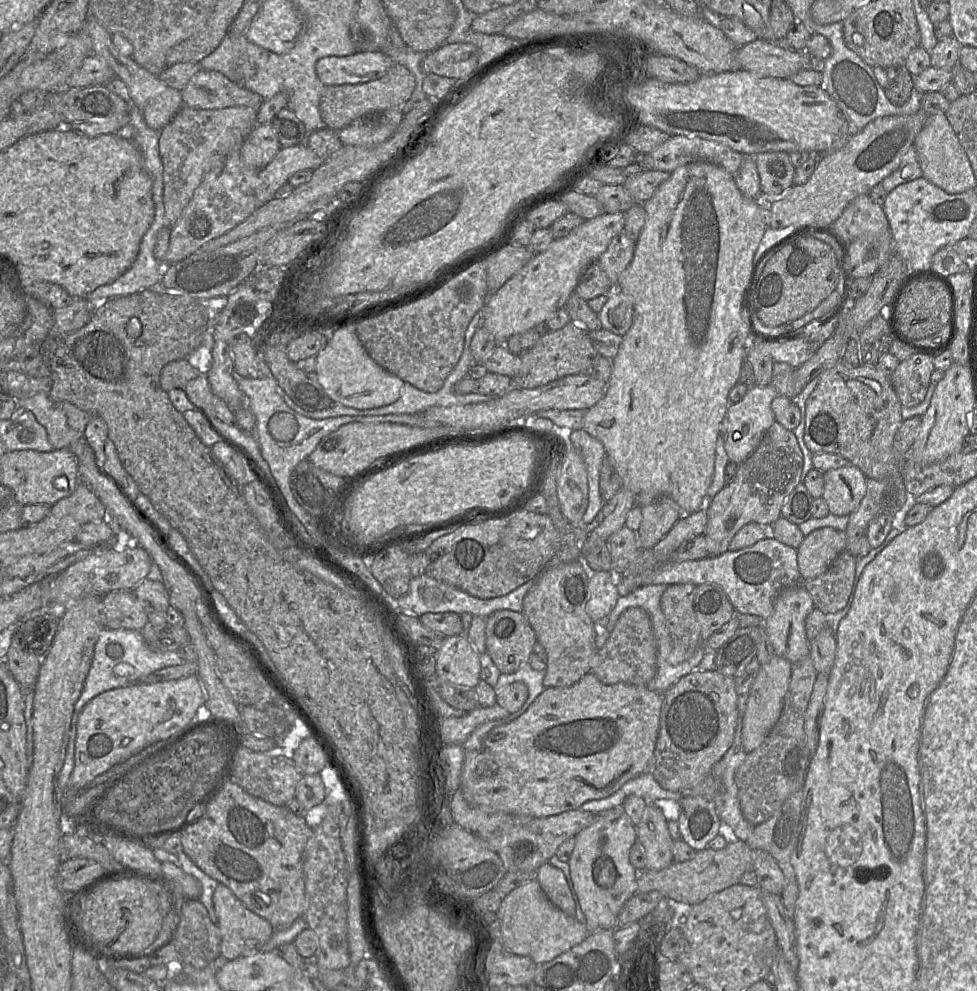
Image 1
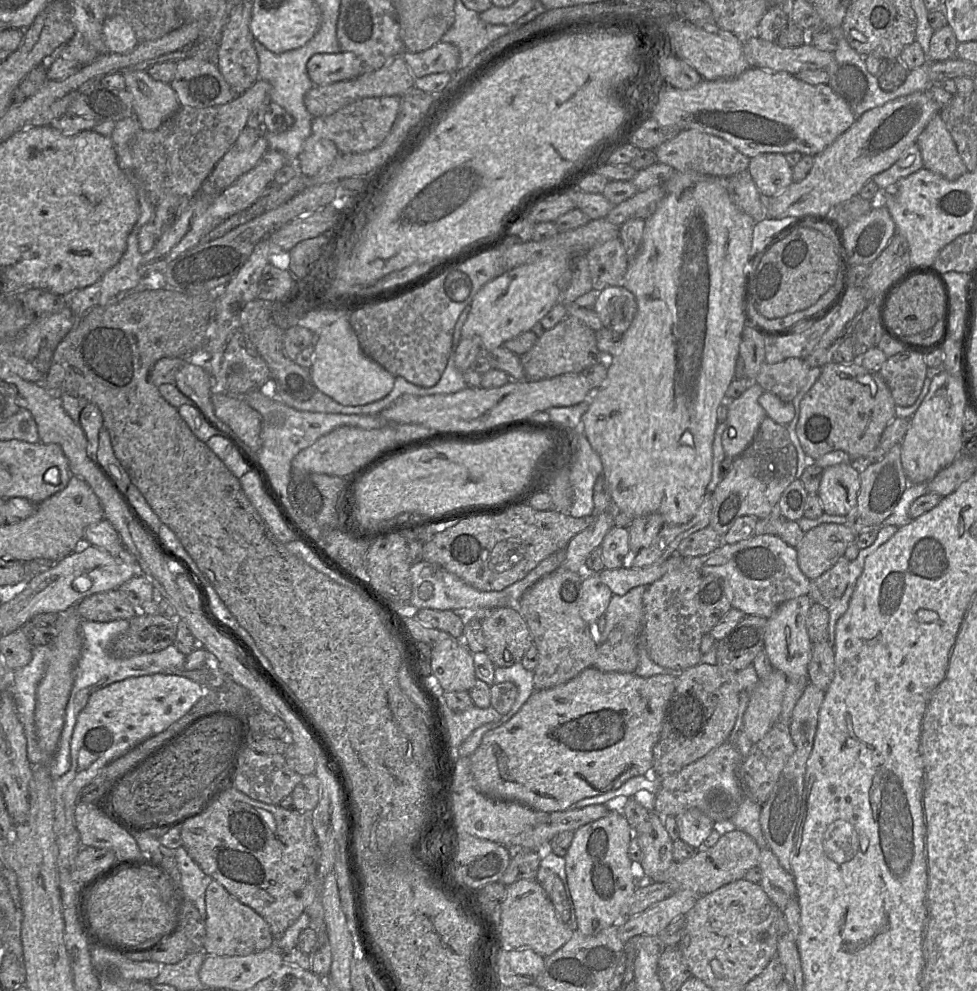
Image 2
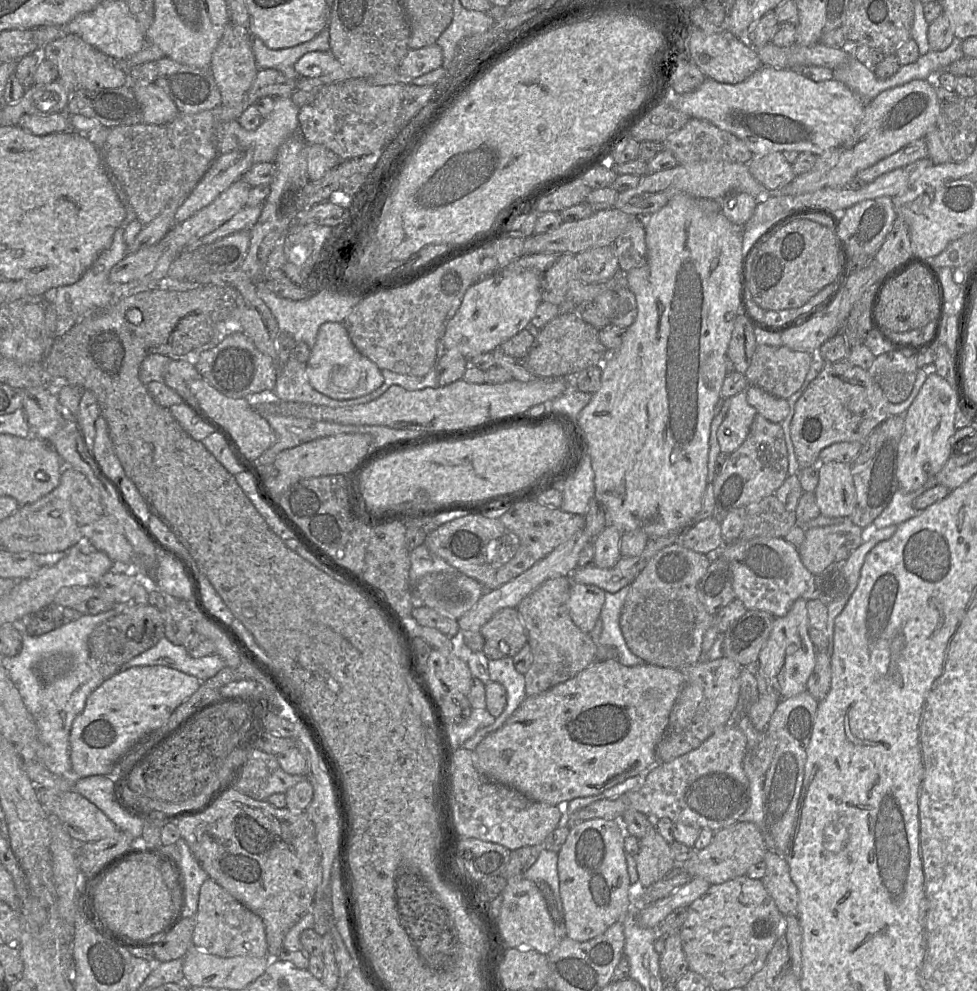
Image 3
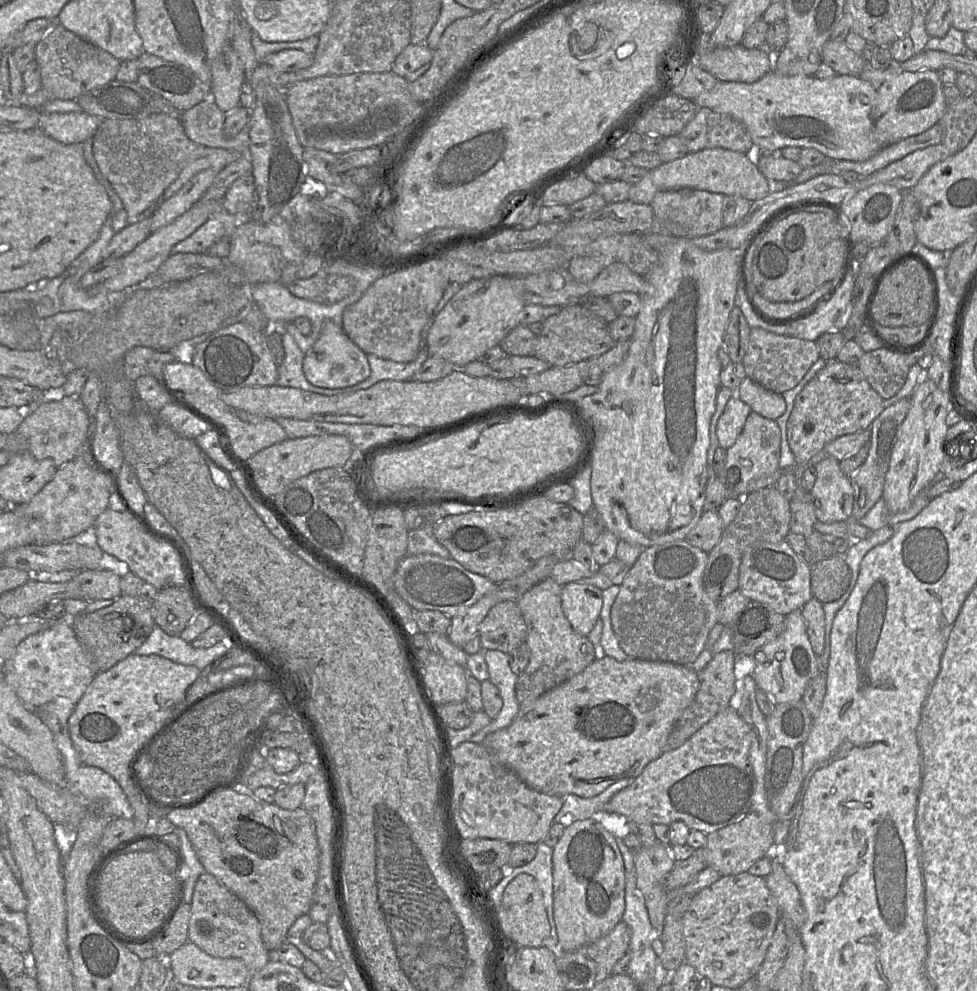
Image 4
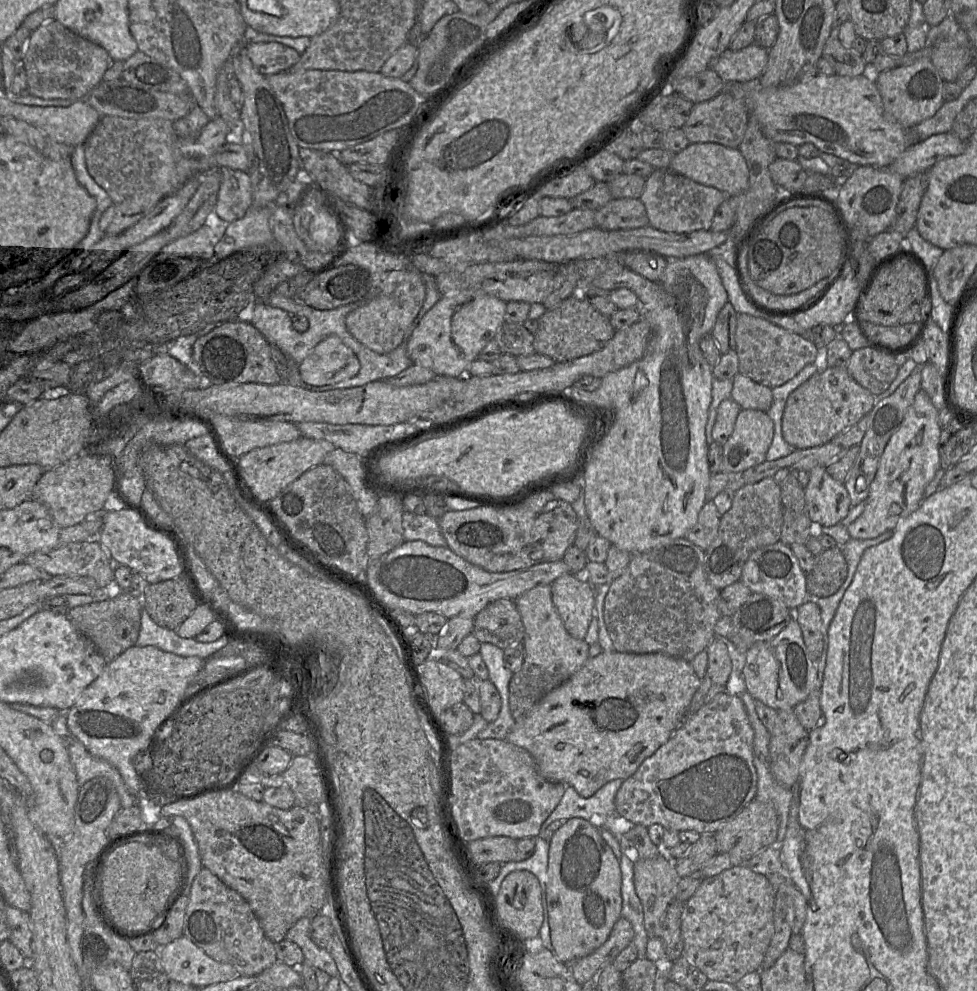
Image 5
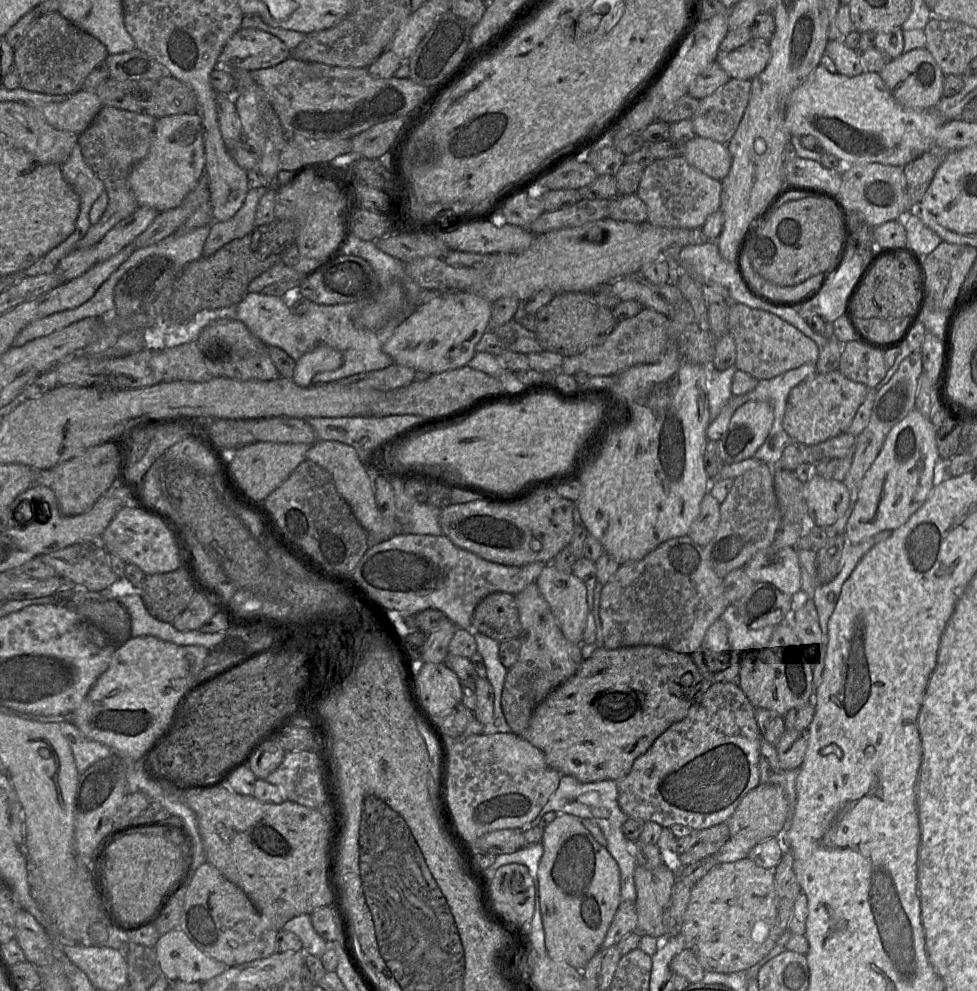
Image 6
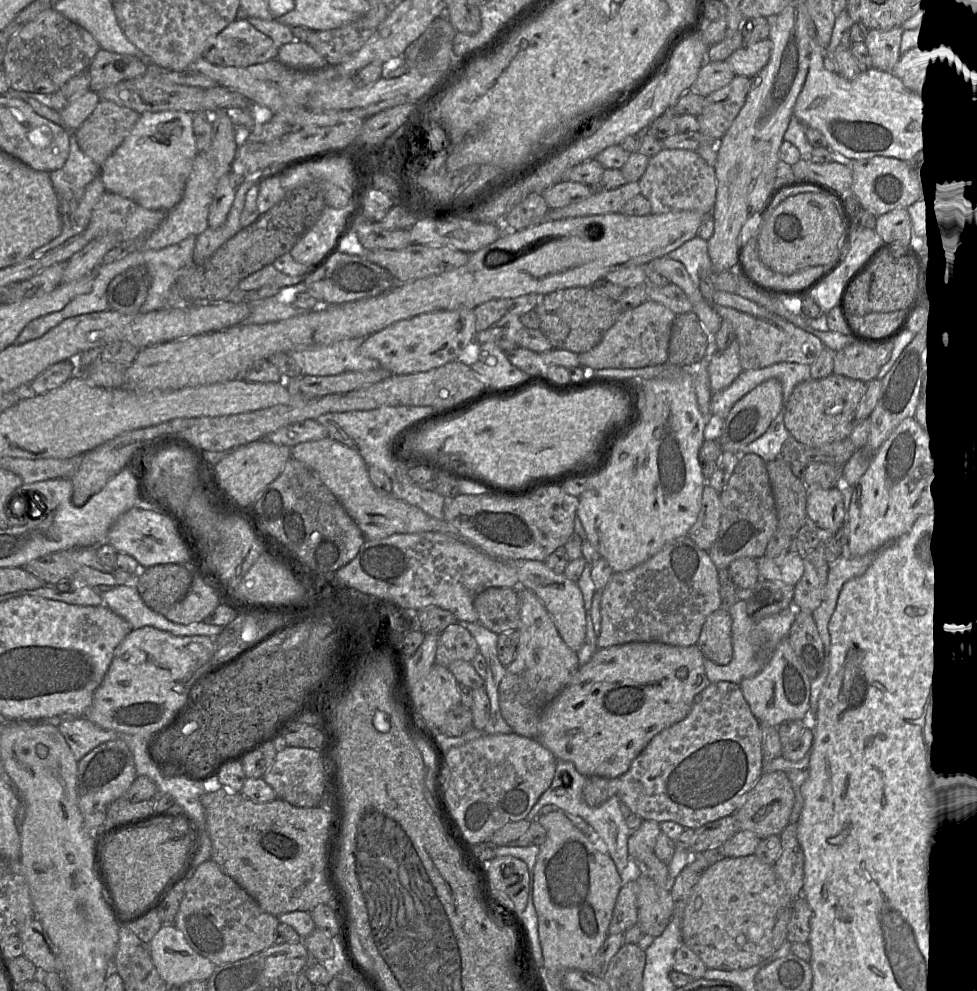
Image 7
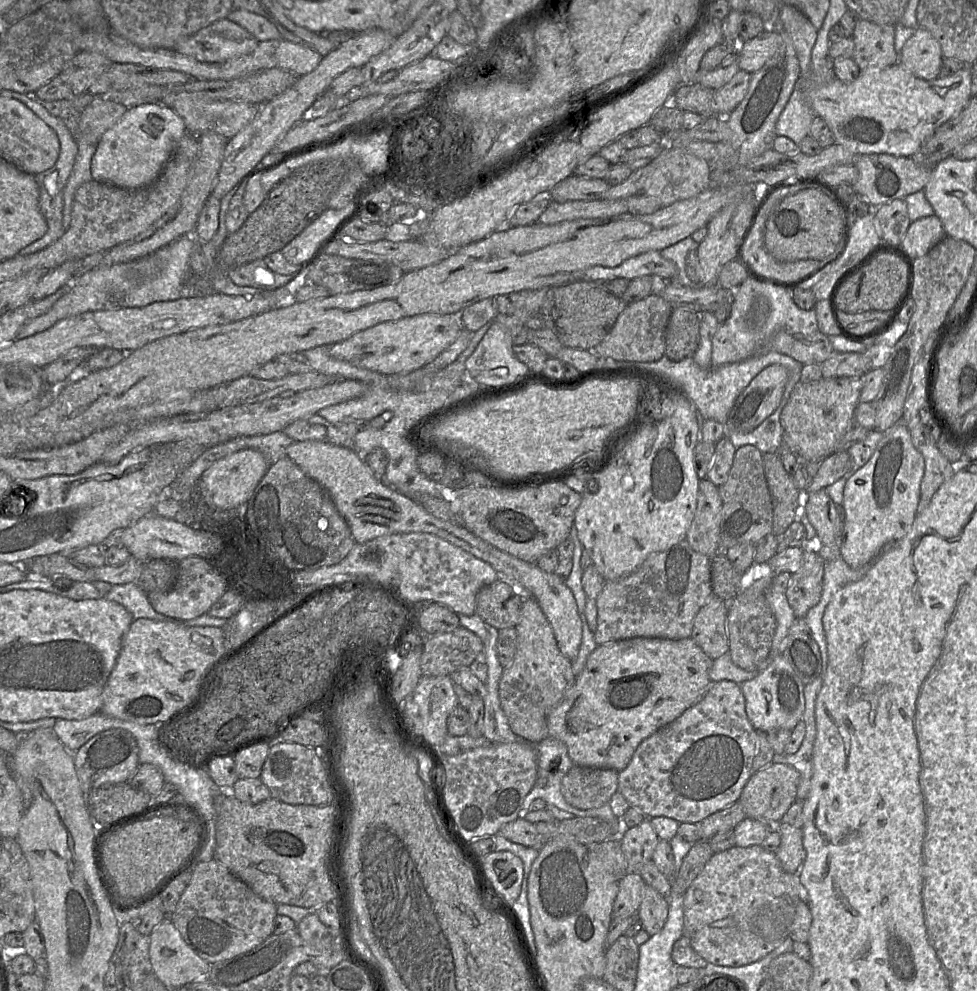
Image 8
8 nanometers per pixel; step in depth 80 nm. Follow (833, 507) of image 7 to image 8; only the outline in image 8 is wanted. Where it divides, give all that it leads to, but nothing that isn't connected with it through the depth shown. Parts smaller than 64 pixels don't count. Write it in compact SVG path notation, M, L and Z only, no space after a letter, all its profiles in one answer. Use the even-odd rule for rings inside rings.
M824 490L804 498L805 514L817 534L817 552L828 561L840 557L842 510Z

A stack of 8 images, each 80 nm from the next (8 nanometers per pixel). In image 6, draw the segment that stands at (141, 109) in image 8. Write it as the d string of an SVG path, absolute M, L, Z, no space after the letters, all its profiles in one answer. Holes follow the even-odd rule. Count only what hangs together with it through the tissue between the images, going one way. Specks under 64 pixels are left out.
M196 113L157 118L147 155L133 166L129 187L140 207L157 211L177 208L206 173L204 130Z

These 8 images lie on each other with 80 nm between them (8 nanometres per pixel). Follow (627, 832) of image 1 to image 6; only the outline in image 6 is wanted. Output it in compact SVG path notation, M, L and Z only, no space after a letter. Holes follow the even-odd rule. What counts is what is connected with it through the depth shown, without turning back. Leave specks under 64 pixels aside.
M556 812L557 817L543 831L543 855L538 866L537 894L540 903L547 955L583 970L601 949L607 931L621 903L620 869L606 847L600 845L575 815Z

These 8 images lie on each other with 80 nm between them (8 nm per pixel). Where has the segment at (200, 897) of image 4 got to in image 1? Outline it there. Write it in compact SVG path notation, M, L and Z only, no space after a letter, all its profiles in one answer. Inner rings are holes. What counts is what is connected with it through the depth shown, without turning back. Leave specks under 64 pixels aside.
M218 884L212 901L217 917L217 927L221 935L220 957L232 960L243 954L255 953L272 937L274 929L271 924L244 906L224 884Z

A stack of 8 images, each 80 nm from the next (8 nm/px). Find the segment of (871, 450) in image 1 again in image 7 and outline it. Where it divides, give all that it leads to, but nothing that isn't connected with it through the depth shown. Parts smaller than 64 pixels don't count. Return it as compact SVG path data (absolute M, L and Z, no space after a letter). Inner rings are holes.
M834 373L799 383L786 405L784 425L793 438L811 447L845 439L852 432L855 412L865 391L866 382Z

